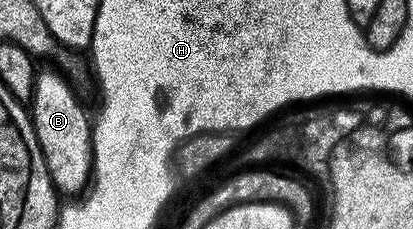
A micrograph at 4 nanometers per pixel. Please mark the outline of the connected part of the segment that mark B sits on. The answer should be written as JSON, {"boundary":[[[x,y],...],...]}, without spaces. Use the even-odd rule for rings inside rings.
{"boundary":[[[46,69],[42,73],[41,70],[34,79],[28,112],[34,122],[34,134],[46,160],[55,190],[62,195],[78,195],[87,188],[92,177],[92,117],[91,114],[86,114],[86,109],[78,102],[73,87],[65,80],[69,81],[61,72],[53,73],[52,70]]]}

